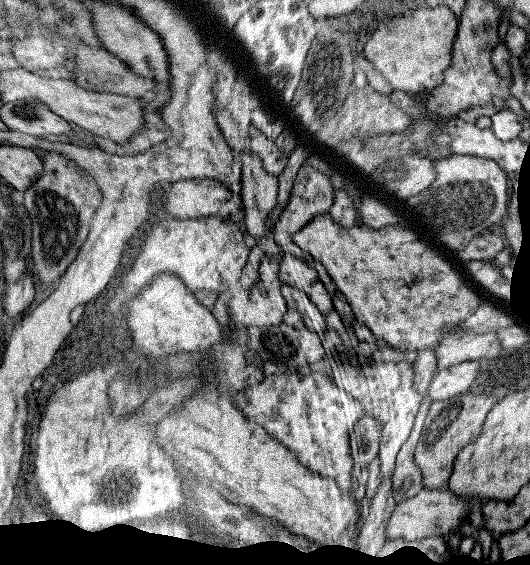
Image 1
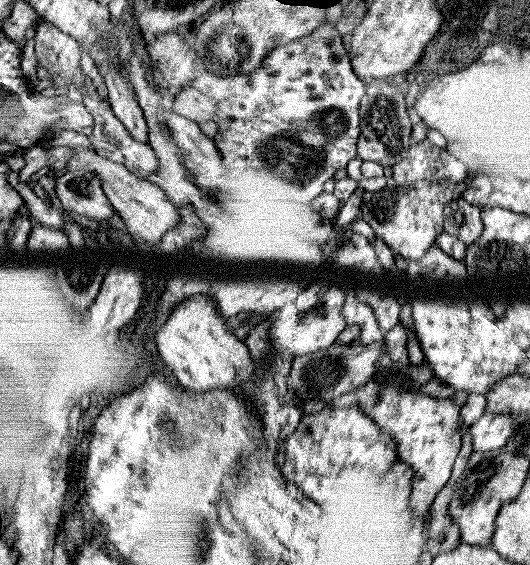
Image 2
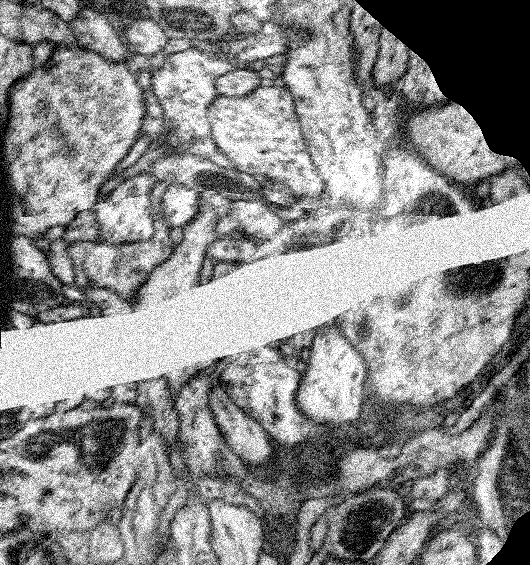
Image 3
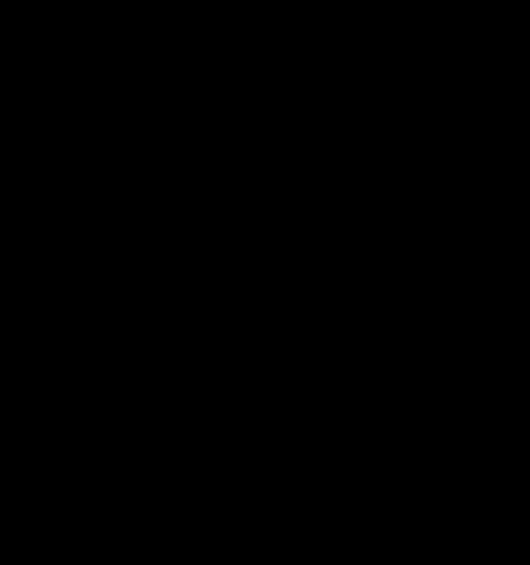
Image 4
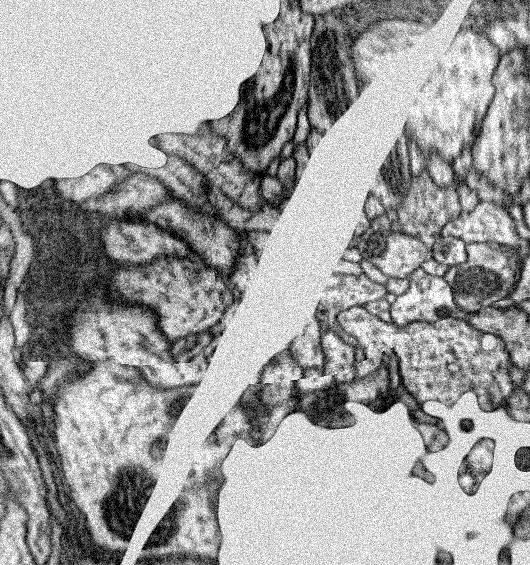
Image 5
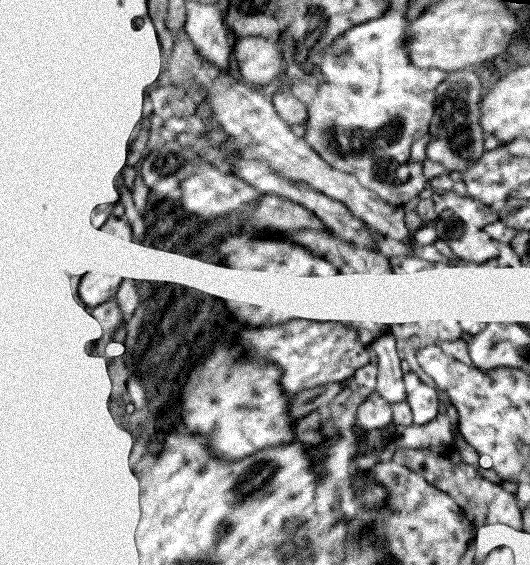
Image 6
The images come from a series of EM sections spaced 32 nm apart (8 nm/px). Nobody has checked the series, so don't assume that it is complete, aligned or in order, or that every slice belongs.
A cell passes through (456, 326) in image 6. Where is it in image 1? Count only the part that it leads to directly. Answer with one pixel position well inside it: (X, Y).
(309, 194)

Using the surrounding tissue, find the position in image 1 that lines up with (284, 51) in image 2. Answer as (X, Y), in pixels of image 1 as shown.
(253, 11)

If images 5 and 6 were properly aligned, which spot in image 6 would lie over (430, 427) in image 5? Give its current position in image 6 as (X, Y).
(493, 485)

